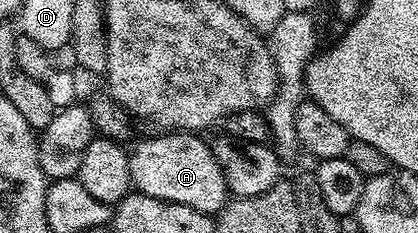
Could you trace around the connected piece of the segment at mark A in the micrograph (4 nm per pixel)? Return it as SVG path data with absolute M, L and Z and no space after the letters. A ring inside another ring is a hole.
M161 131L153 136L157 137L149 137L128 150L132 188L155 199L190 205L195 211L220 213L231 194L210 142L205 142L204 136L184 131Z

